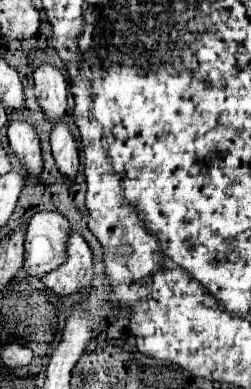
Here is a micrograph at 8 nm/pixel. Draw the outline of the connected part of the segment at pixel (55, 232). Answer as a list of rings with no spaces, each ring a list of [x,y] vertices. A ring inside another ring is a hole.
[[[38,211],[32,215],[24,241],[24,269],[42,277],[64,263],[66,235],[70,223],[56,211]]]

